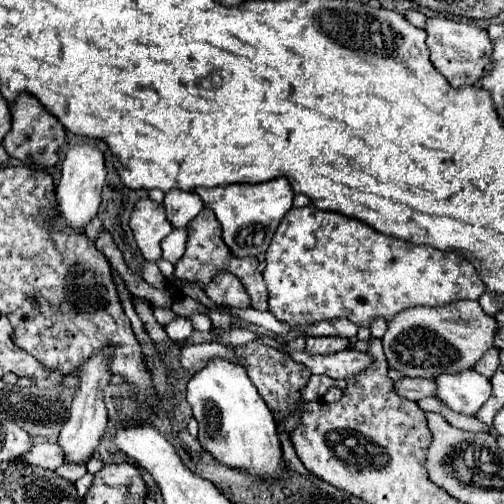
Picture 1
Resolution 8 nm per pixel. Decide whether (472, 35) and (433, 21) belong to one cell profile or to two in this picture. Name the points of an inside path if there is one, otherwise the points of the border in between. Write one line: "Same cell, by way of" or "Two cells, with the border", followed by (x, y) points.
Same cell, by way of (451, 38)

